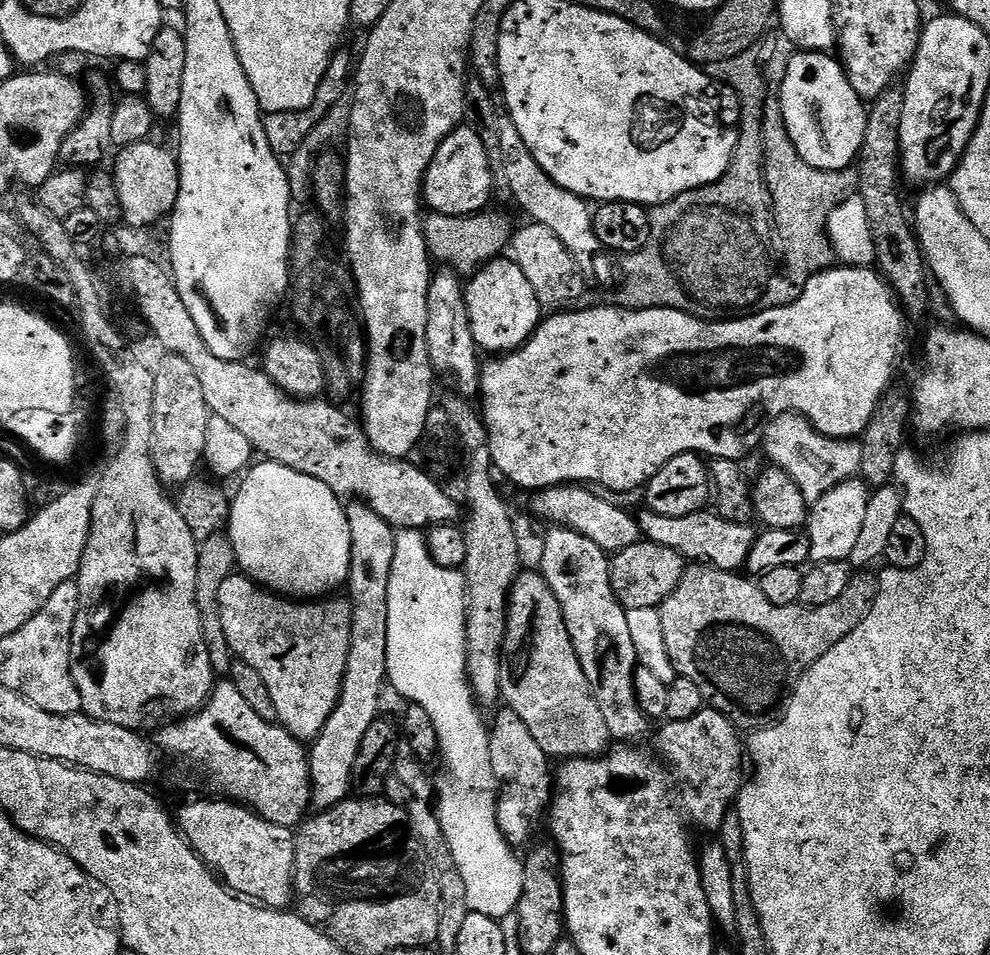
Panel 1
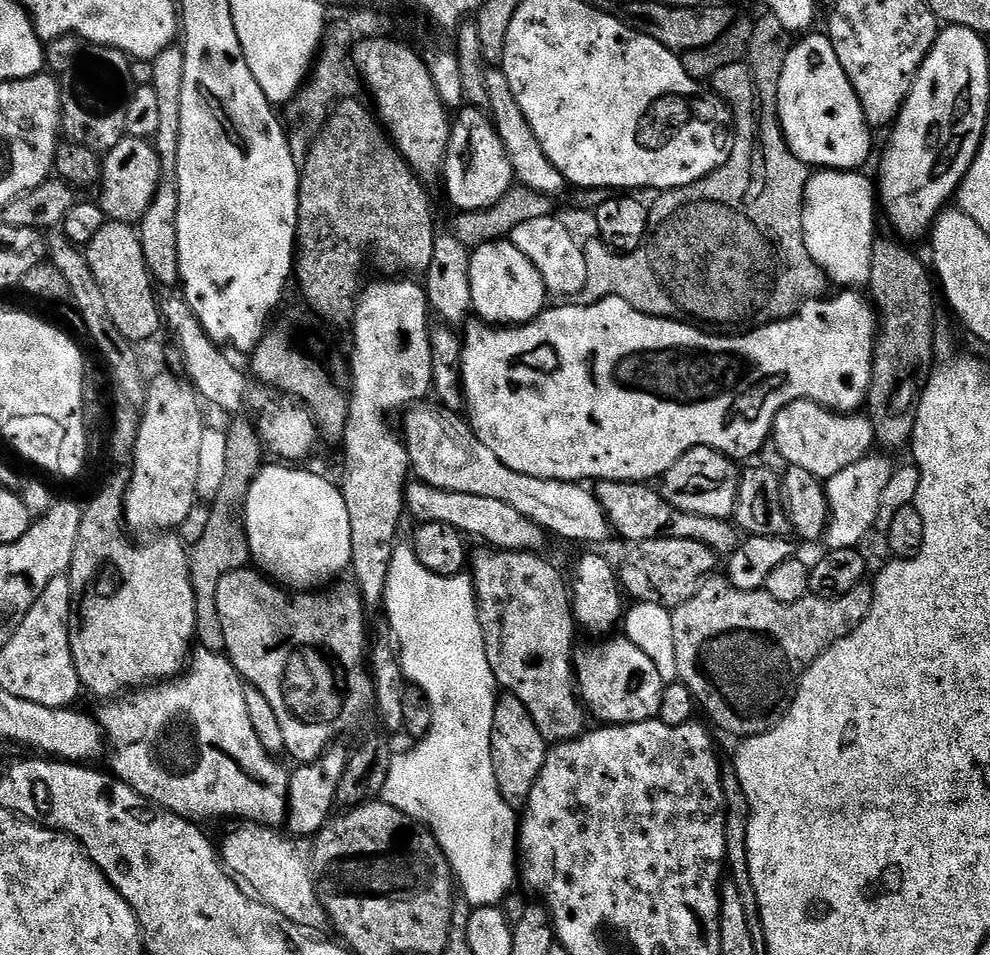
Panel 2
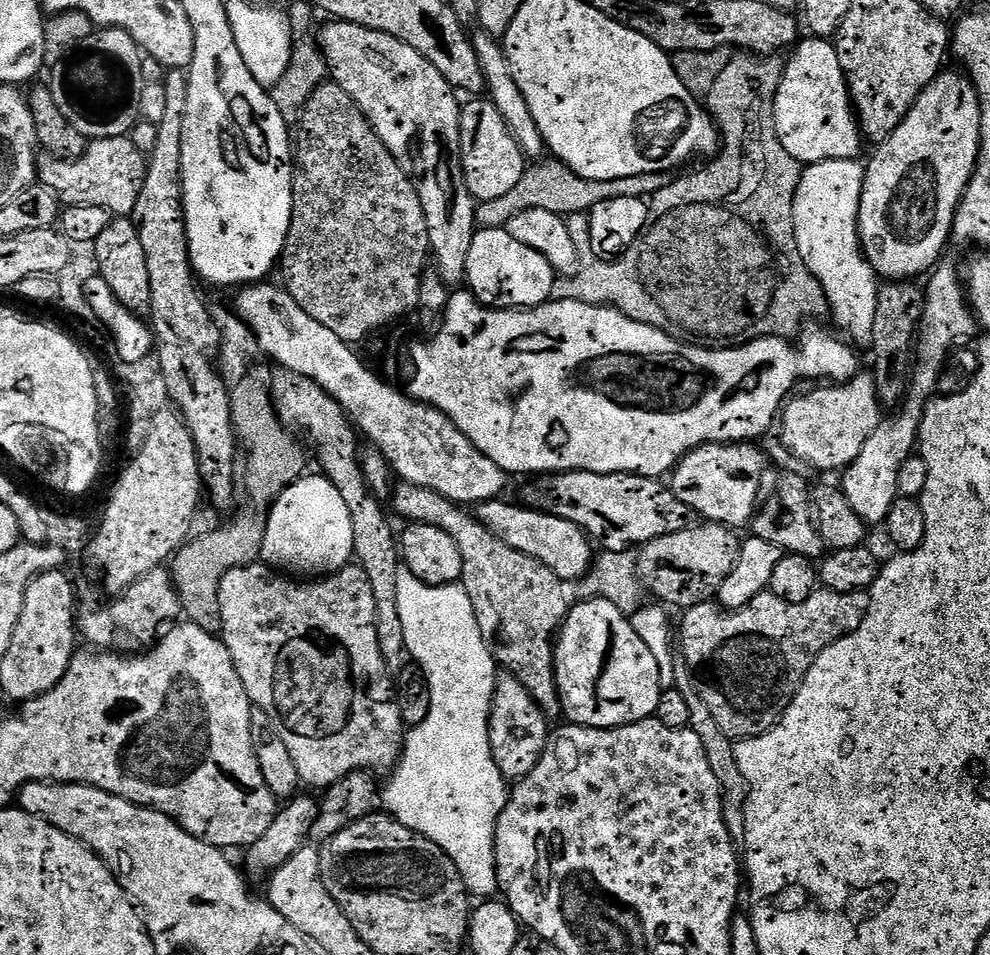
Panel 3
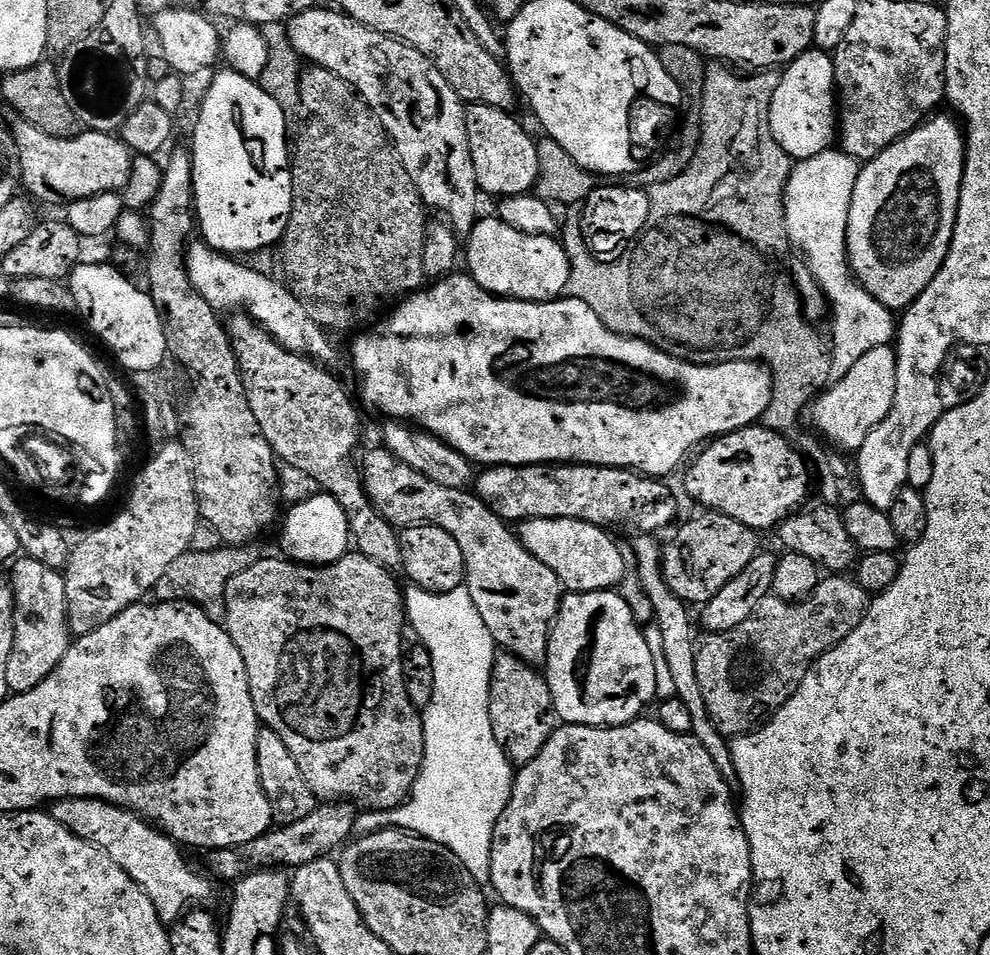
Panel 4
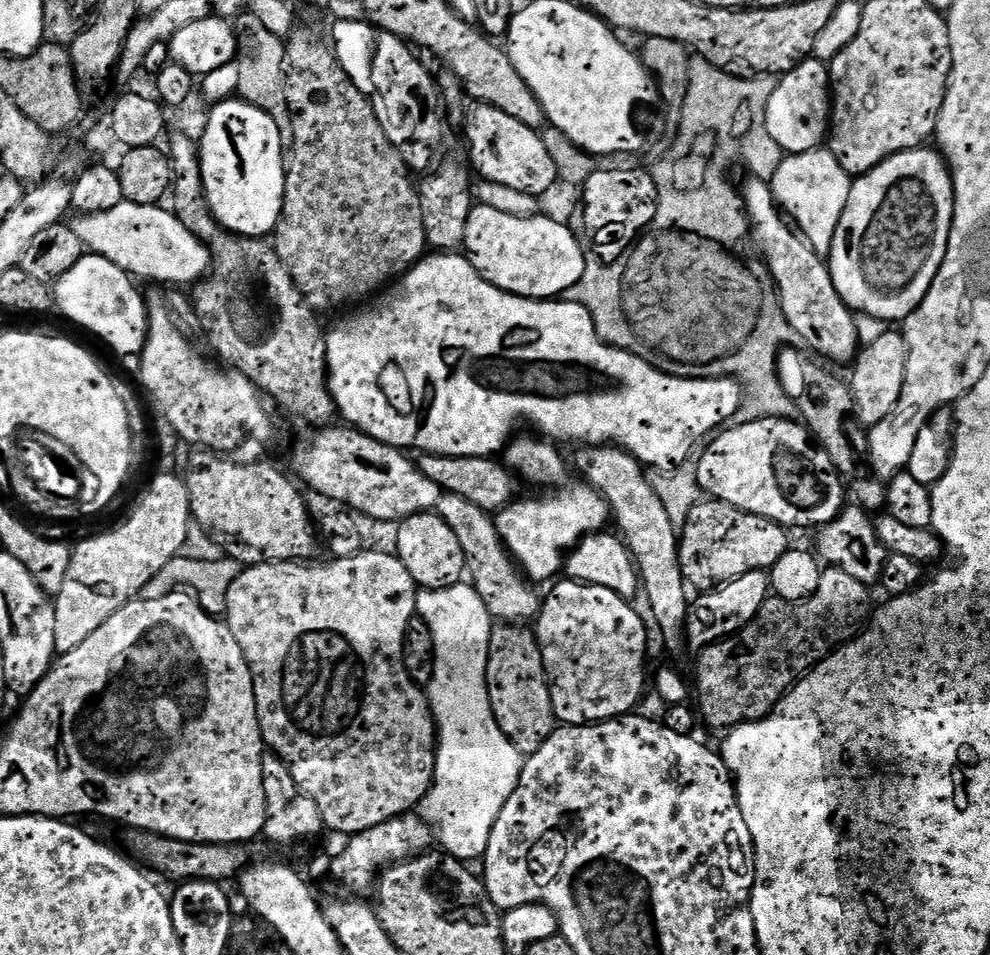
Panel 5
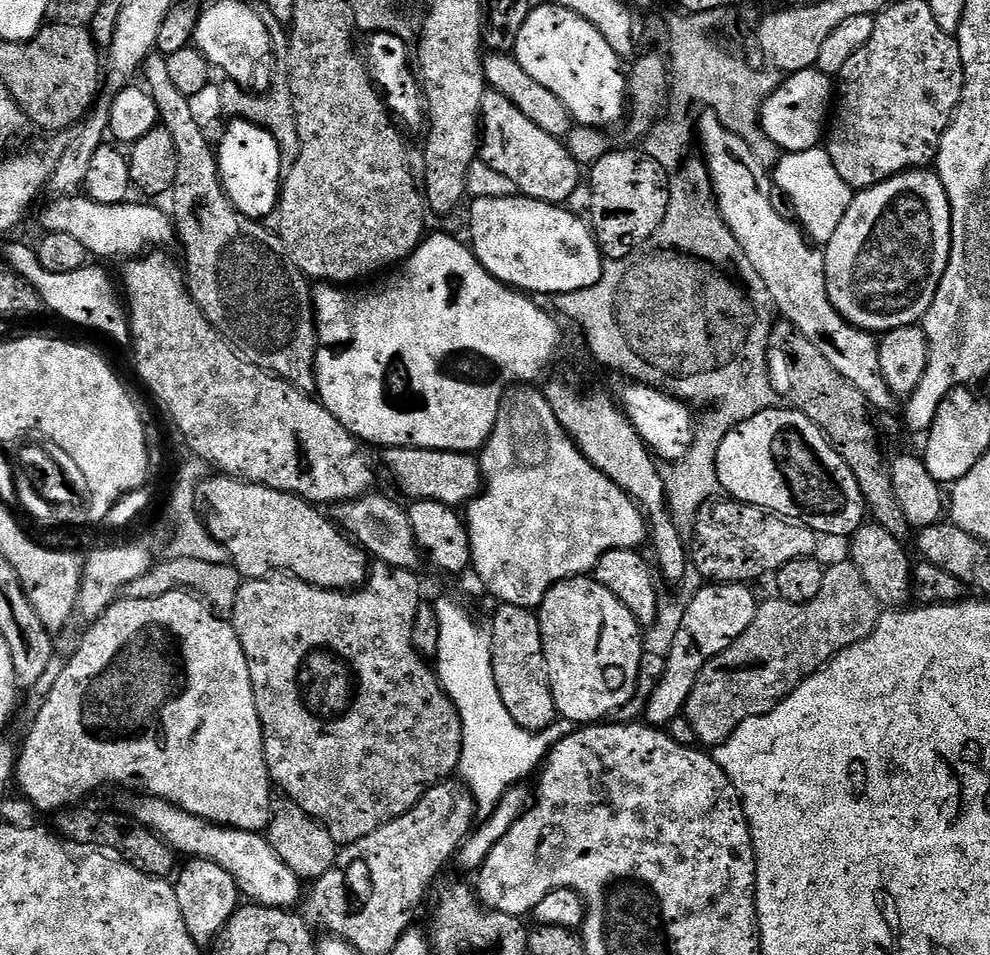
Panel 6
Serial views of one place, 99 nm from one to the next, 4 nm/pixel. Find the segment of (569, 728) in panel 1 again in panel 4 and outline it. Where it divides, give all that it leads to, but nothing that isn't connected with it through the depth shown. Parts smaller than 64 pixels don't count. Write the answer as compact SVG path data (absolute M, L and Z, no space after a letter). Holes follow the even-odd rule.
M379 447L370 449L358 460L368 500L376 507L378 514L400 530L413 528L415 524L429 524L446 530L446 534L450 534L450 538L462 546L464 584L470 598L474 598L474 606L478 606L478 614L482 614L482 622L486 622L486 630L490 630L496 645L522 658L527 664L543 665L548 655L548 636L552 632L552 623L556 620L562 597L562 585L554 570L527 552L519 535L513 529L511 532L506 521L498 518L490 506L483 504L475 491L438 486L438 482L430 482L426 474L418 474L418 470L406 466L406 462L399 460L387 447Z

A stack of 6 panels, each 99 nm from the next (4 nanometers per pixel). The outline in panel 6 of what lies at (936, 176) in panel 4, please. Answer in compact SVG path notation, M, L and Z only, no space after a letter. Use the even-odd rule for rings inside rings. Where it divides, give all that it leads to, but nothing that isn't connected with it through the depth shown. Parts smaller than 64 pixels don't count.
M935 171L900 172L872 188L857 191L842 222L838 222L838 230L834 230L834 238L823 249L826 286L834 310L856 328L873 334L919 325L930 310L930 302L948 265L951 245L950 202Z

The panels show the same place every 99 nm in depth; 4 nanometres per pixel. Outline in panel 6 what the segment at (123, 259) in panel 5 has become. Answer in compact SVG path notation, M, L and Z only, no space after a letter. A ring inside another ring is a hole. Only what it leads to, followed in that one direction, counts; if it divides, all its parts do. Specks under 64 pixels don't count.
M60 194L44 208L40 216L44 232L71 234L77 242L82 242L93 256L124 256L135 258L149 250L160 250L163 244L173 243L174 225L169 213L148 204L99 204L83 194Z

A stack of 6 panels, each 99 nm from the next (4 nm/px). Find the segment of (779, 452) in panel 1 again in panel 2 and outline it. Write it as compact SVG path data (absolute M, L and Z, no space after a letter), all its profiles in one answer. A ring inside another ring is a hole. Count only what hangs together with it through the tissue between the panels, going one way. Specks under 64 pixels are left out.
M790 400L775 413L770 440L776 443L785 465L802 466L802 470L810 470L810 474L826 482L838 470L846 470L846 466L854 466L854 462L869 455L876 435L867 415L834 412L813 400Z

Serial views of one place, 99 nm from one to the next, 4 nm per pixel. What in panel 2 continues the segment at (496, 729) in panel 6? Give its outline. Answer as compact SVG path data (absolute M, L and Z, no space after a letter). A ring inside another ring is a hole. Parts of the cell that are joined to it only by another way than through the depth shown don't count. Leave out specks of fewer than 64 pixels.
M400 542L397 543L396 549L392 551L392 557L390 558L390 574L386 578L386 594L384 595L384 603L382 608L383 611L388 611L388 620L390 623L392 623L393 633L391 632L391 635L394 637L395 643L398 645L401 668L404 671L404 677L407 680L407 683L422 689L426 694L426 698L430 702L430 706L434 710L434 722L430 726L430 730L427 732L427 734L419 737L417 744L420 745L418 745L417 748L410 749L409 752L402 753L401 756L400 753L393 755L392 765L390 766L390 774L386 774L386 786L384 787L384 795L382 797L383 803L394 806L399 812L405 812L407 816L411 816L413 820L419 822L425 829L427 829L427 831L431 832L432 837L435 838L438 843L440 843L440 848L444 852L444 856L448 860L449 866L452 867L452 875L455 883L458 885L459 895L461 892L461 894L464 895L461 897L463 897L467 903L471 904L473 908L490 908L499 905L501 903L500 899L502 899L503 896L515 886L516 880L518 884L518 816L517 813L512 813L515 812L513 805L509 804L508 799L506 799L506 797L502 794L502 790L498 786L498 778L494 774L494 762L492 761L492 727L494 726L494 710L496 709L496 701L498 699L498 685L494 670L488 661L488 647L484 641L484 628L480 624L480 605L476 602L476 585L473 584L471 575L468 574L461 574L458 576L439 576L430 570L426 570L426 566L422 566L422 562L418 562L416 551L412 548L411 543Z

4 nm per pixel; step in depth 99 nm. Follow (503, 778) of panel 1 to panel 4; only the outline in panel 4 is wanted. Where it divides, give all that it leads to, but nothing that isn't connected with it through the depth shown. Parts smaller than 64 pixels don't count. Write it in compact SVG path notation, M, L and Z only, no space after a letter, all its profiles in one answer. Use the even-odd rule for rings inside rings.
M501 651L492 667L490 722L494 738L513 765L529 764L546 746L554 731L554 709L550 686L543 671L527 664L512 652Z

